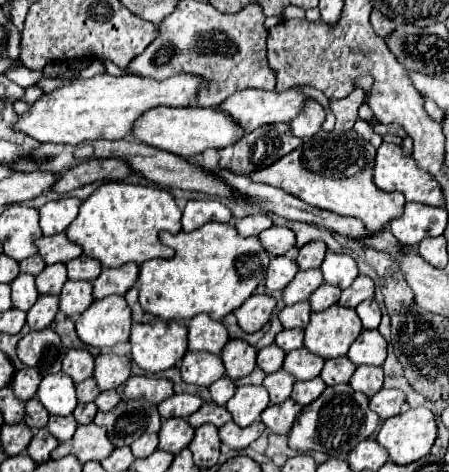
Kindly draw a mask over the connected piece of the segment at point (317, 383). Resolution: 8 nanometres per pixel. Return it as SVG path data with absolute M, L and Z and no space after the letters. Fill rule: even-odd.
M316 377L312 381L296 381L294 383L294 391L292 391L292 399L296 403L302 403L302 405L308 405L312 403L314 399L318 399L322 395L322 391L326 389L326 383Z

